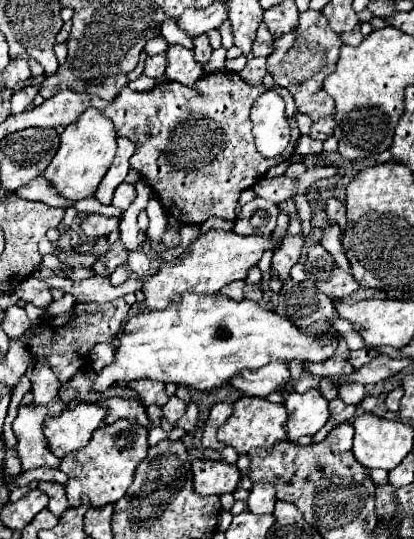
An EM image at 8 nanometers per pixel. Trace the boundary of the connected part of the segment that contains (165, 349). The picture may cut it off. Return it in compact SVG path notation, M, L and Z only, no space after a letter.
M183 293L179 303L163 311L147 311L131 317L119 337L121 345L115 351L115 361L97 375L93 383L95 391L107 391L117 381L137 379L213 389L227 383L241 369L257 369L273 359L297 359L301 363L327 361L333 357L339 341L335 331L307 333L273 309L263 309L249 299L235 301L223 293Z

